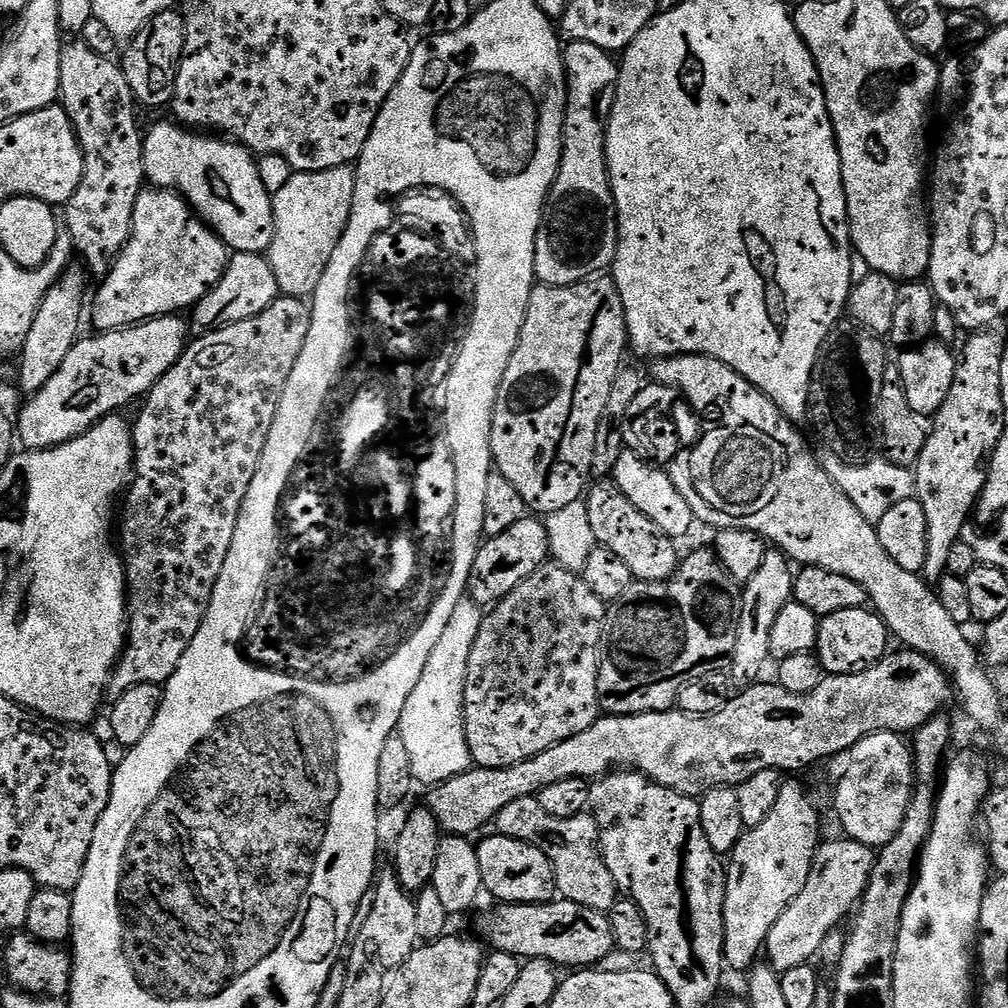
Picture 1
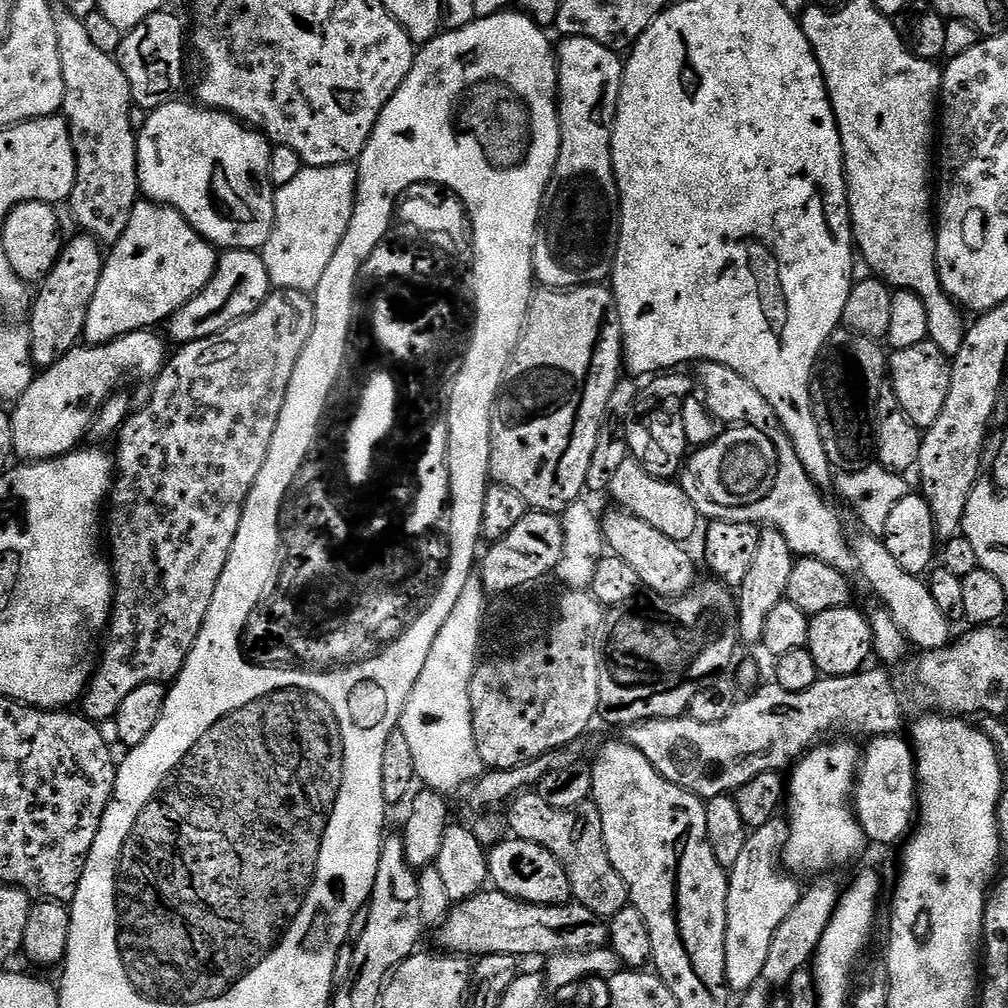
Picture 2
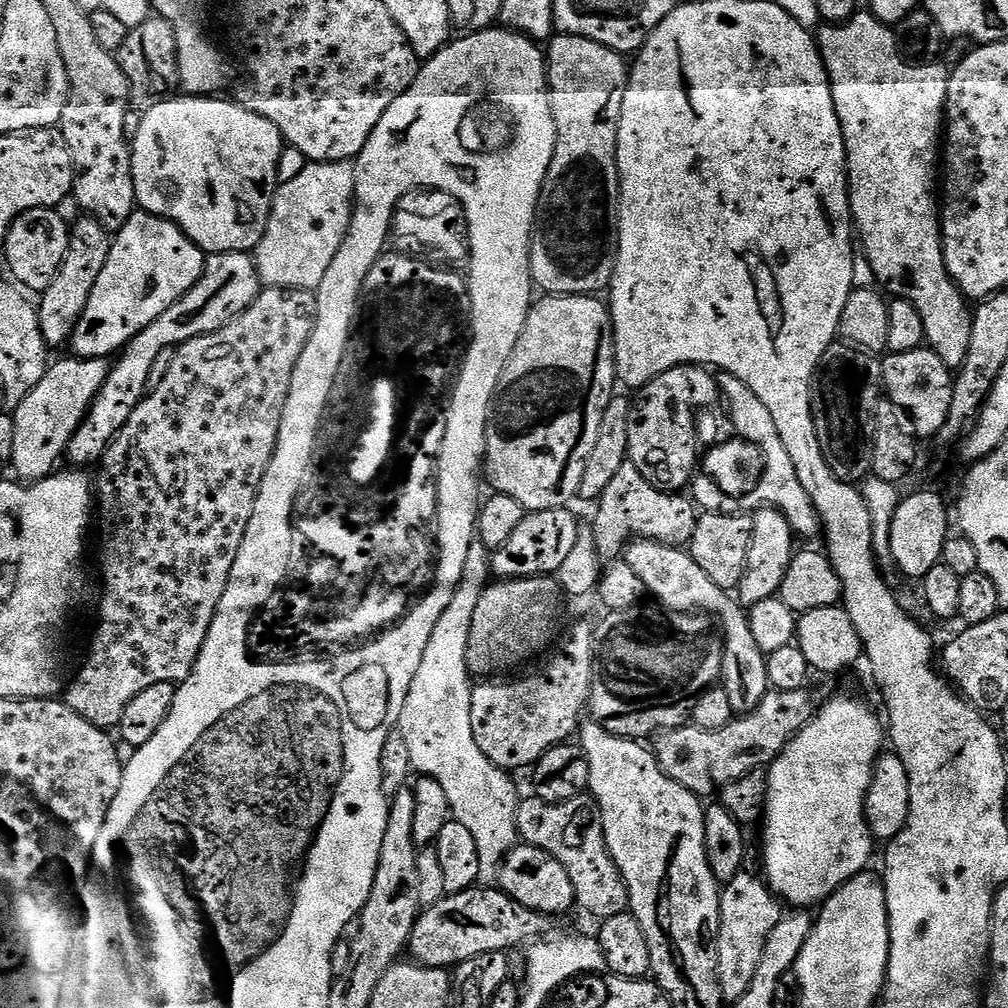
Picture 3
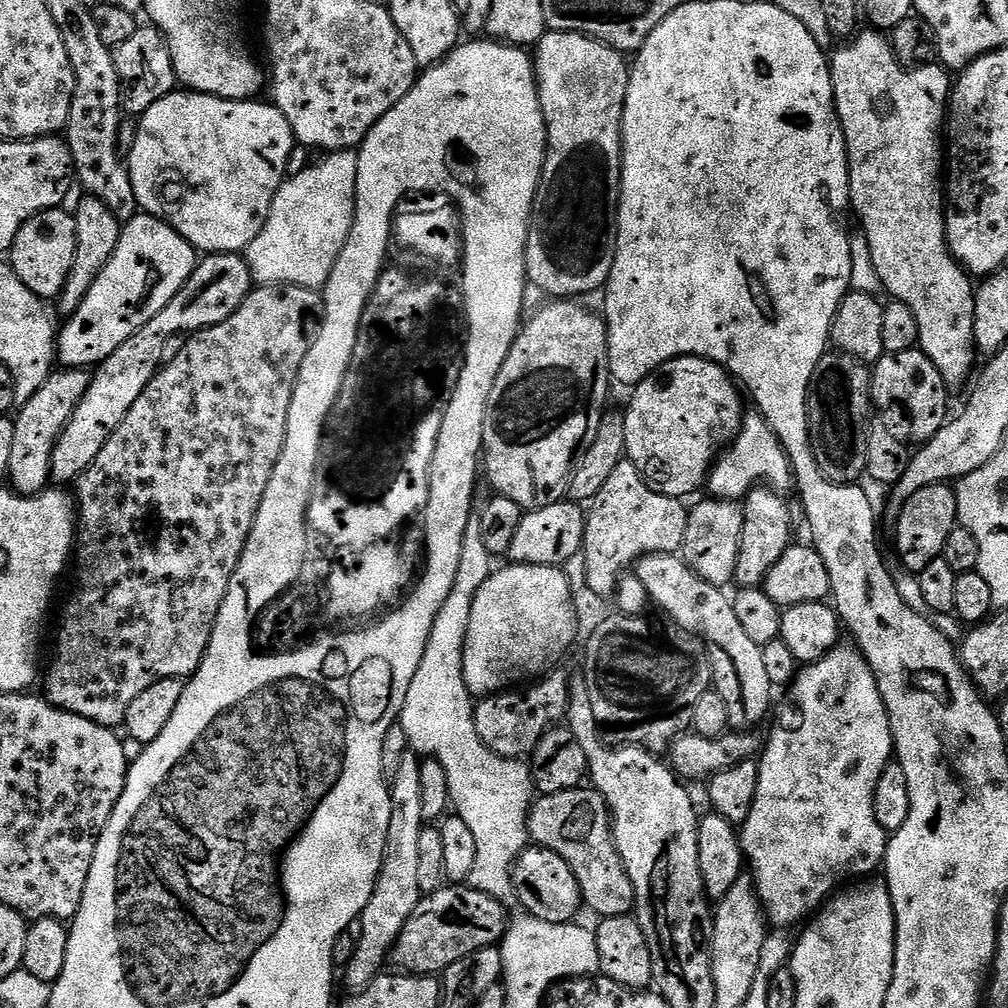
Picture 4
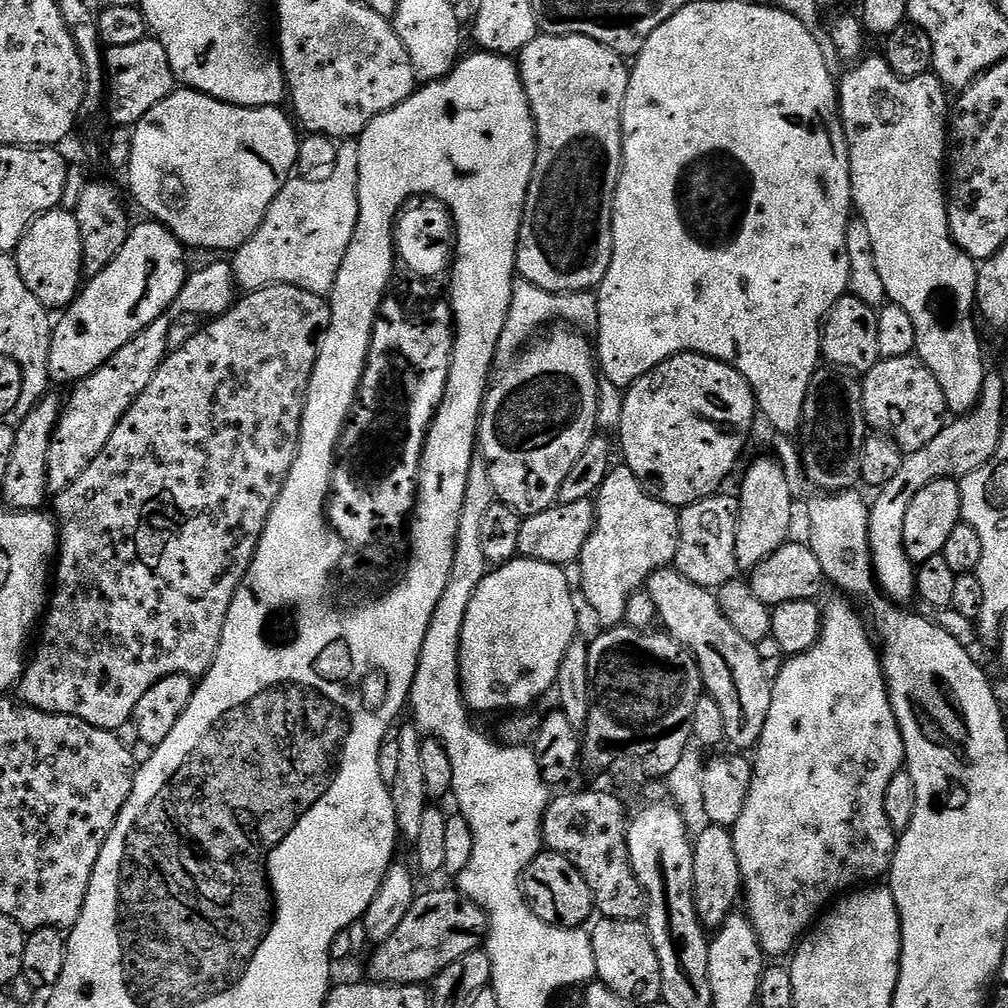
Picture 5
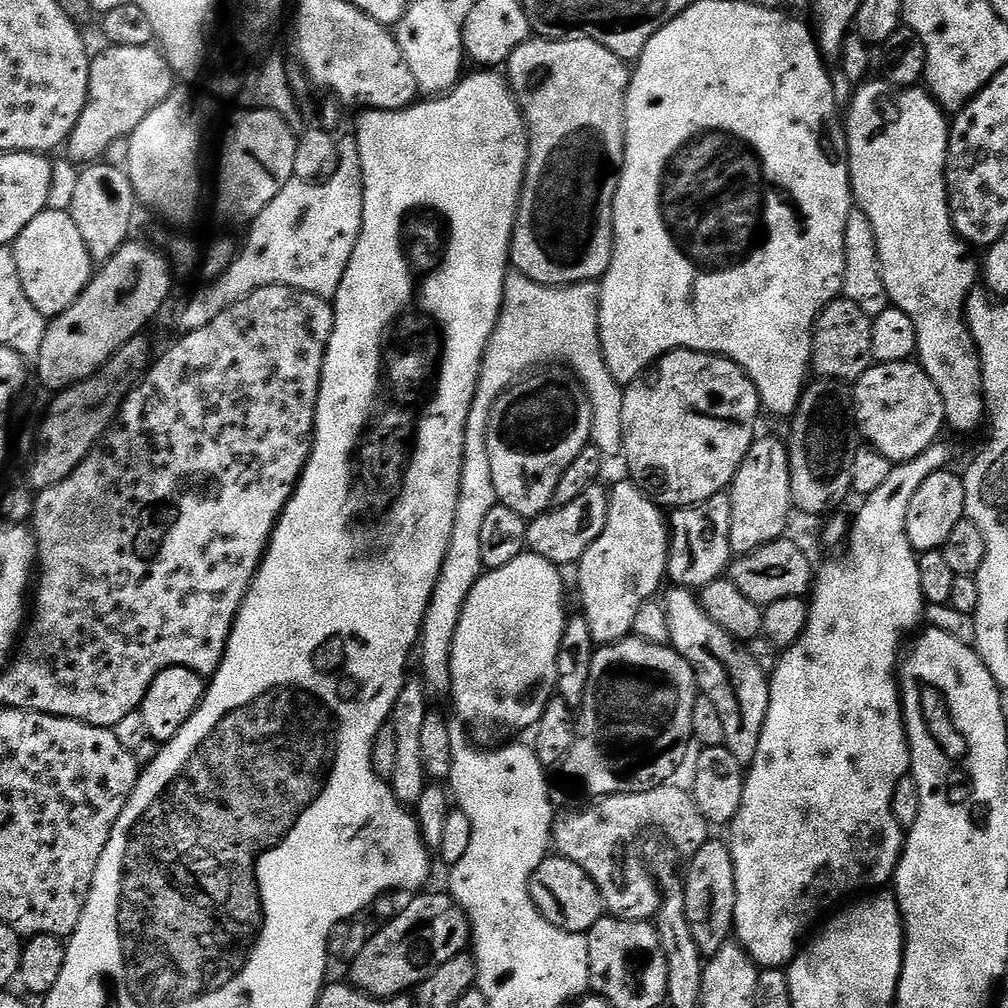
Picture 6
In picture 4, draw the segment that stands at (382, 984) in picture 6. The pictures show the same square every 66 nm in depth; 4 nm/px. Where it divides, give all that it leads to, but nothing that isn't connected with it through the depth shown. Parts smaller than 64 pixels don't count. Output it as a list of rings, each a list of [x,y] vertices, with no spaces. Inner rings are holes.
[[[445,886],[436,892],[429,892],[419,902],[410,914],[406,926],[402,928],[402,934],[398,936],[398,942],[392,948],[391,963],[397,964],[399,971],[414,976],[436,976],[442,974],[458,958],[466,958],[483,948],[491,948],[499,945],[504,939],[504,933],[508,931],[510,916],[504,913],[505,901],[496,899],[495,896],[487,896],[471,886]]]

